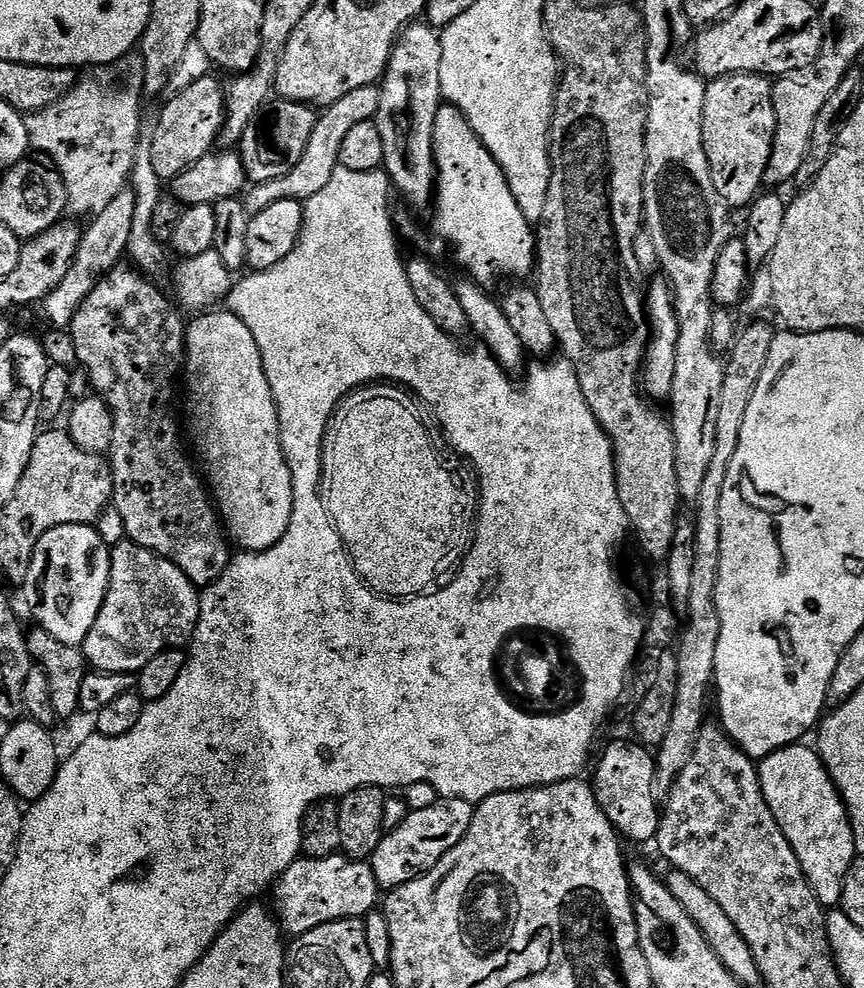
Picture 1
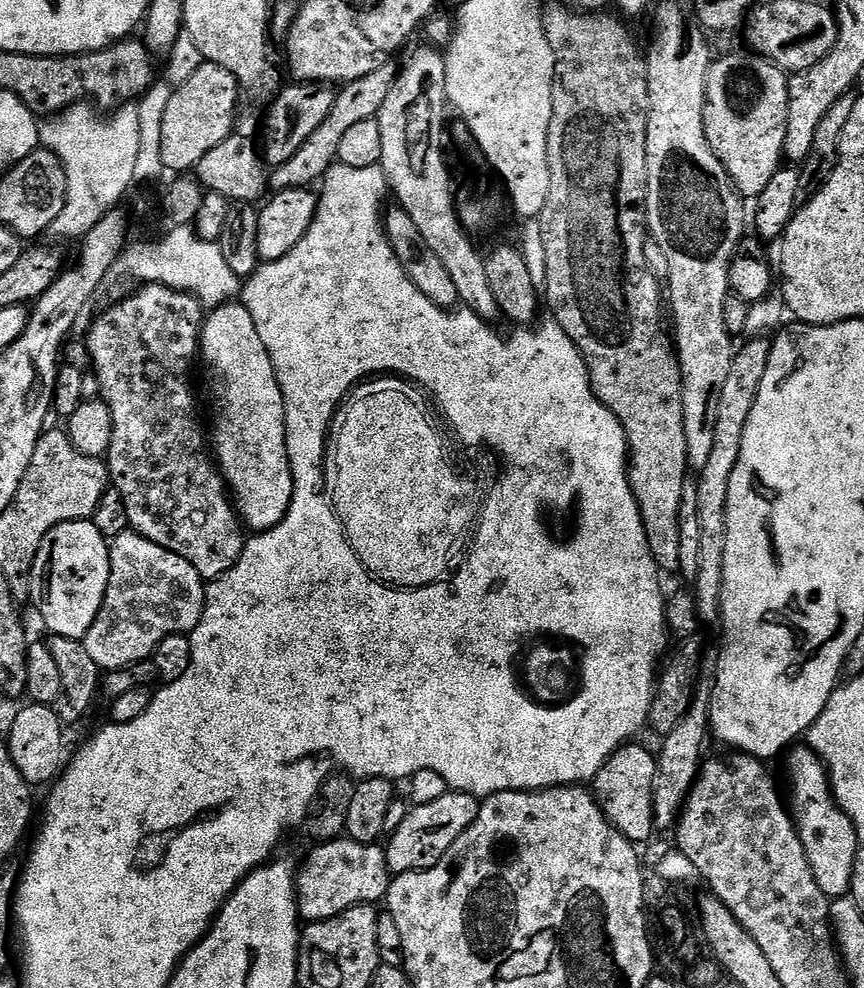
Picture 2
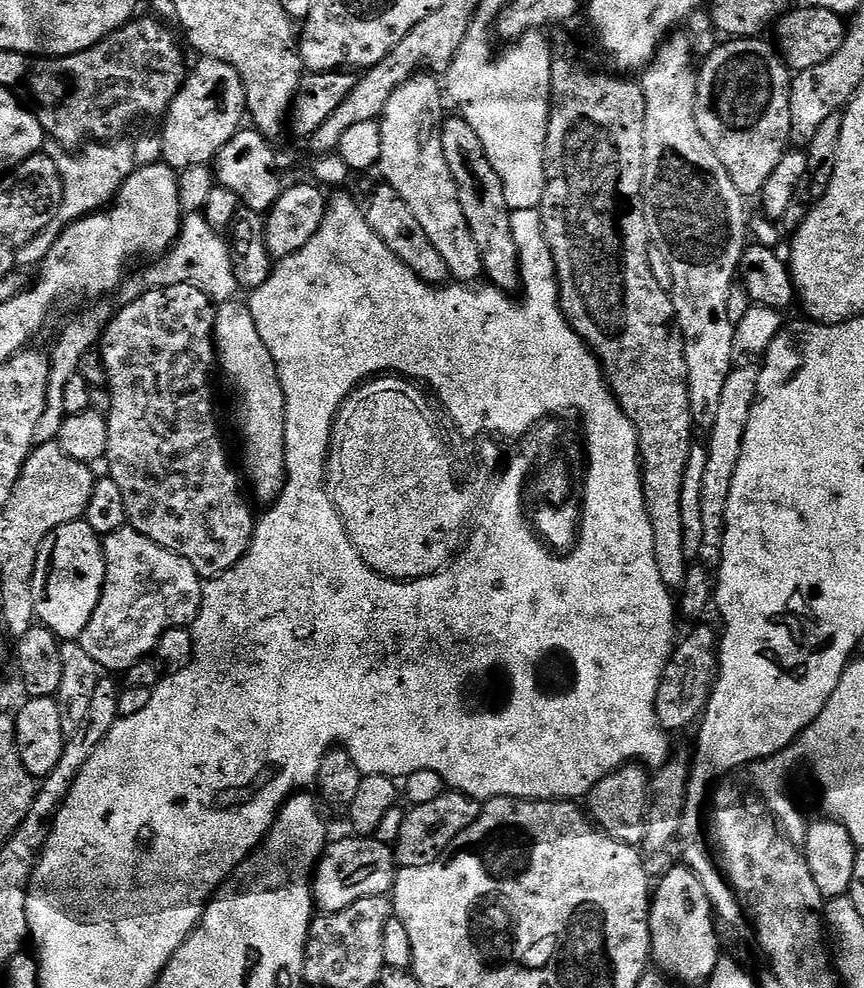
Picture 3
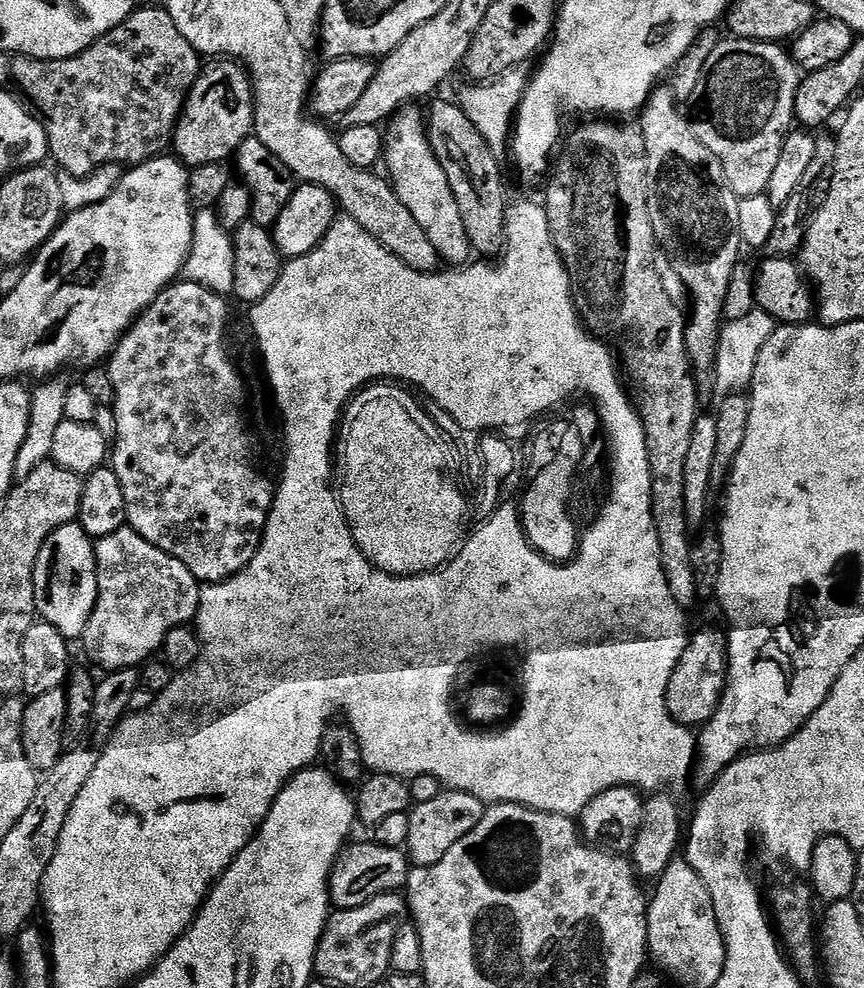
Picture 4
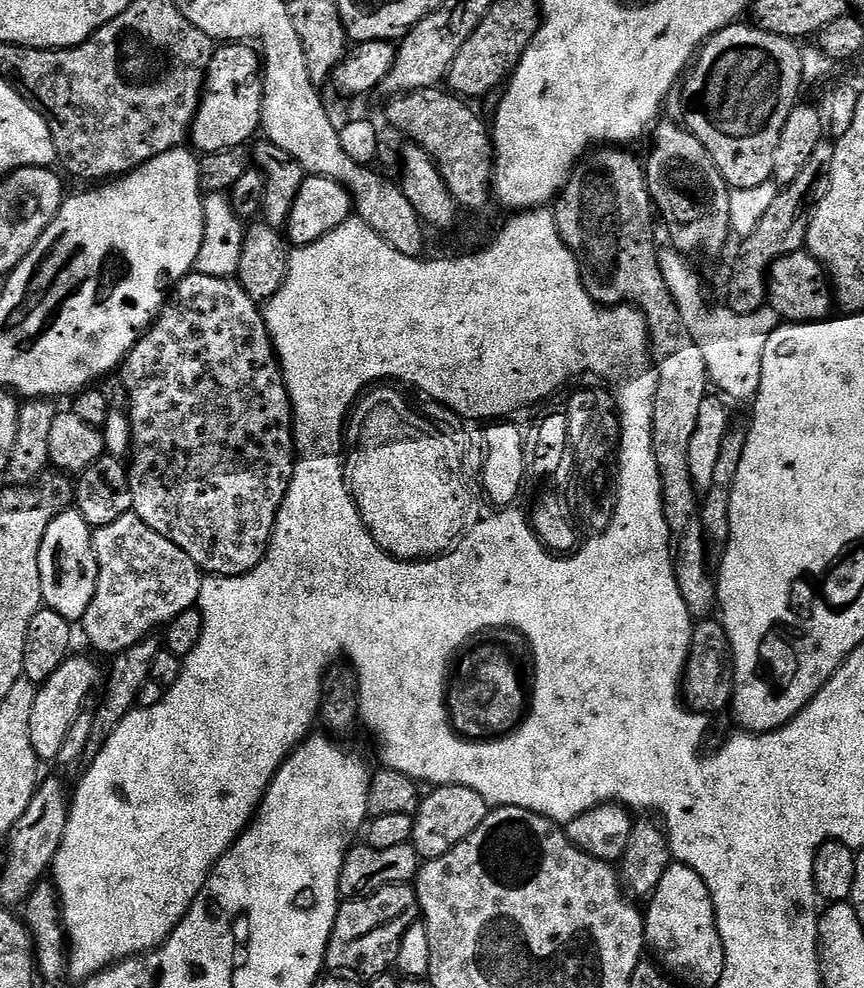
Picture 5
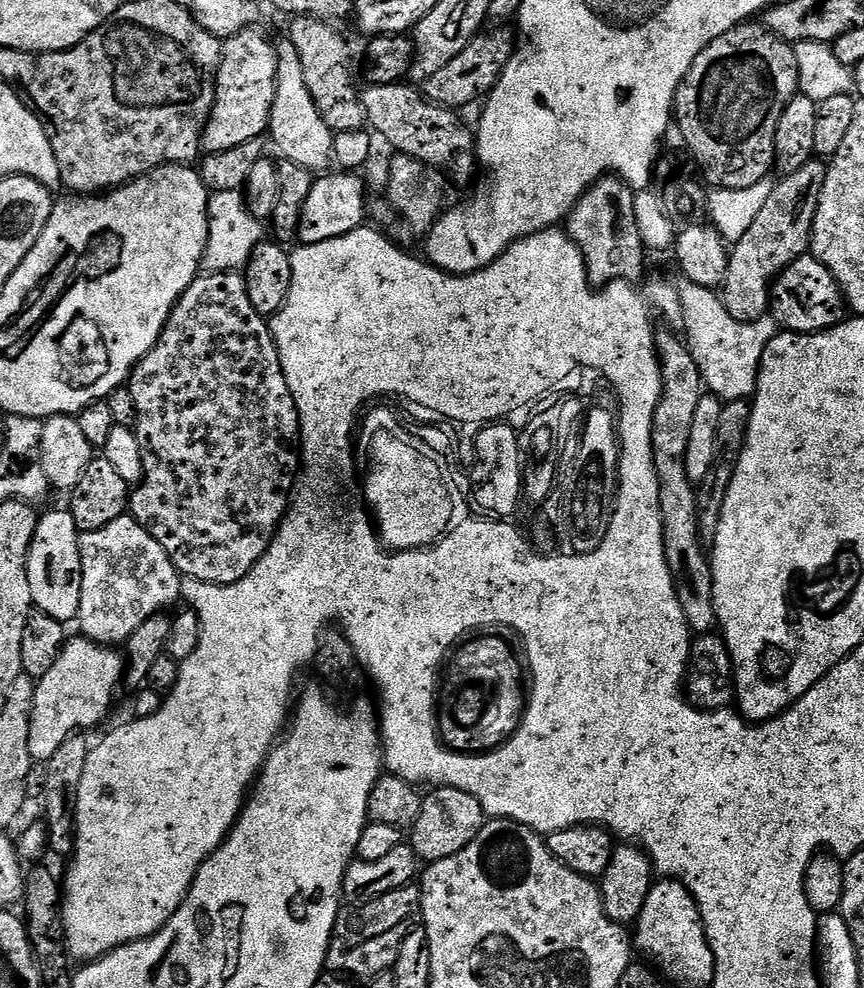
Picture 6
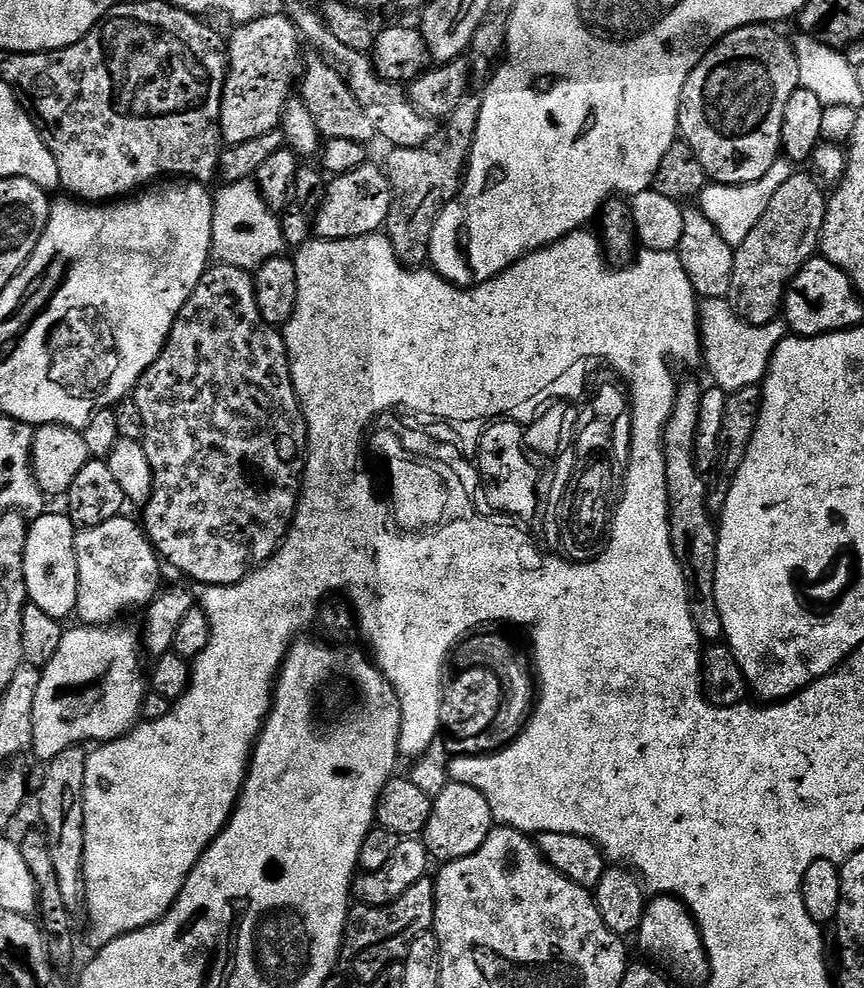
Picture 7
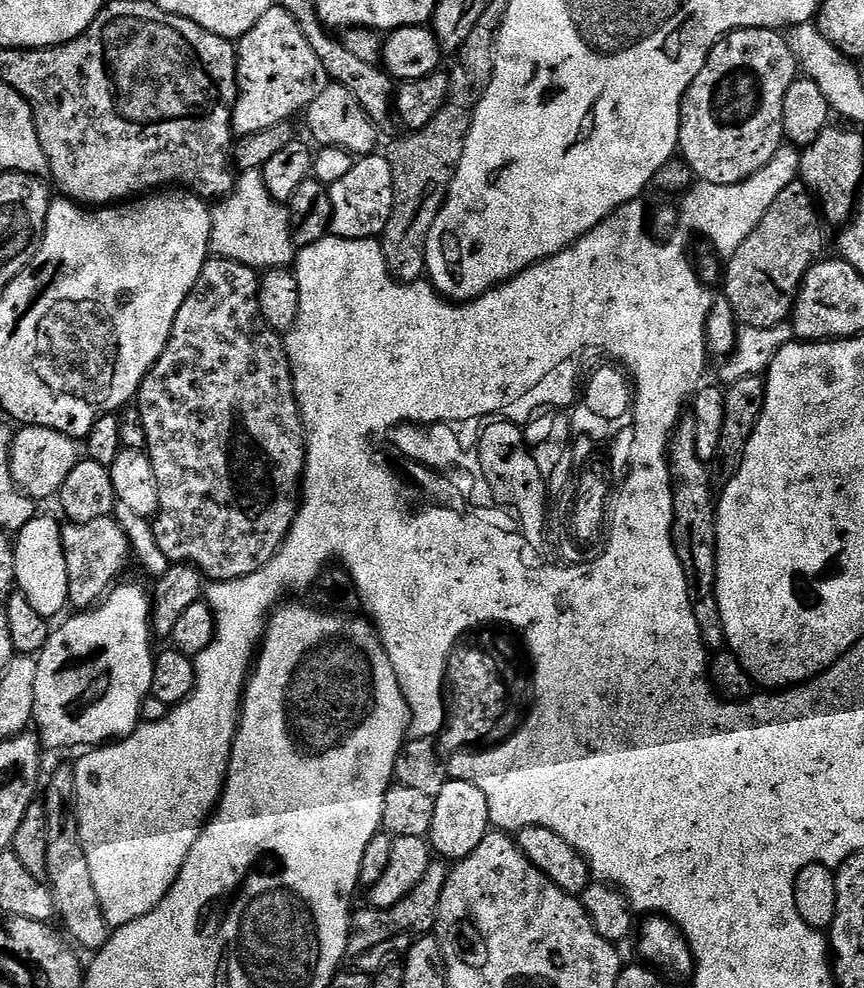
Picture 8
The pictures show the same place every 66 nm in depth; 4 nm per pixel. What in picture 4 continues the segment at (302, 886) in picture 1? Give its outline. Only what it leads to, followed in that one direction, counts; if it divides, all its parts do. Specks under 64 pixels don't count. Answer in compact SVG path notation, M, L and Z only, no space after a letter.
M352 842L336 857L336 864L328 879L328 895L337 909L356 908L370 898L381 896L383 892L403 889L408 883L409 871L410 861L400 848L383 848L375 842Z

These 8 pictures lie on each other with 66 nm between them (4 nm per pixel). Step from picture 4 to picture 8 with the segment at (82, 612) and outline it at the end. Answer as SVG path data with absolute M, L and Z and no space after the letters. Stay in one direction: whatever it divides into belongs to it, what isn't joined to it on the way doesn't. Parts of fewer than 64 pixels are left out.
M37 515L18 530L15 542L15 574L19 591L28 597L35 611L51 619L69 605L69 566L64 550L63 527L57 520Z

